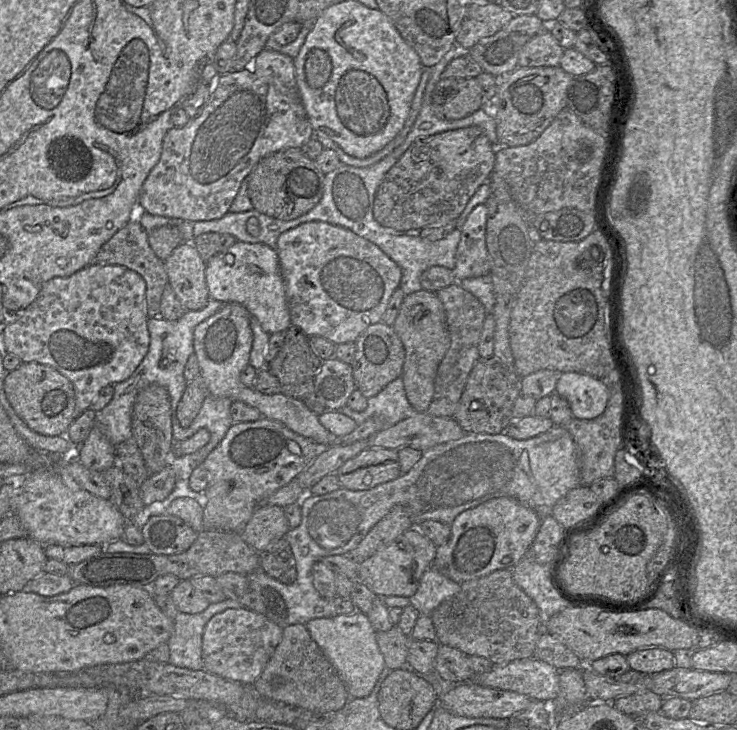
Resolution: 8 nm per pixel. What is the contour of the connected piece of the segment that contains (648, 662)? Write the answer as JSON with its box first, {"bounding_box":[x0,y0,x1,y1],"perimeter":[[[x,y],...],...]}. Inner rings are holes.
{"bounding_box":[625,648,675,675],"perimeter":[[[645,648],[625,656],[630,669],[642,675],[653,675],[675,667],[673,652],[665,648]]]}

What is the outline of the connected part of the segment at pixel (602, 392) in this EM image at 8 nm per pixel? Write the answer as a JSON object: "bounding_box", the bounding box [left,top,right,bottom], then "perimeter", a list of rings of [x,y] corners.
{"bounding_box":[554,372,609,419],"perimeter":[[[578,372],[561,373],[554,393],[567,400],[577,419],[598,417],[609,398],[609,390],[601,379]]]}

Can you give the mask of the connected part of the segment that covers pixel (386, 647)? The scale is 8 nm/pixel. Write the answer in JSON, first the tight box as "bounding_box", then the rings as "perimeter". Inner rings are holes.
{"bounding_box":[376,625,410,670],"perimeter":[[[395,625],[388,631],[376,632],[377,643],[384,656],[385,664],[391,670],[407,666],[410,636]]]}

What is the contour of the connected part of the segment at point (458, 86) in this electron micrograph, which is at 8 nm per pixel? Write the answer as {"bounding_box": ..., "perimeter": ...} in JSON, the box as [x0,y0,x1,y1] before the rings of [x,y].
{"bounding_box":[432,77,483,120],"perimeter":[[[476,77],[440,79],[432,92],[432,111],[443,120],[465,118],[483,105],[483,91]]]}

